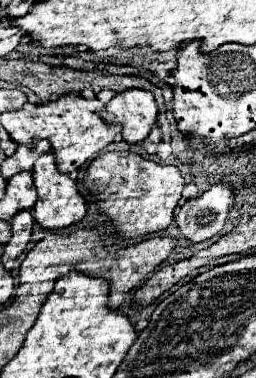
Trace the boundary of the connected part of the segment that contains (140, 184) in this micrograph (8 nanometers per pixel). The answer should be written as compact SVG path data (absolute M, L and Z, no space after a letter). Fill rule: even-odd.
M107 152L89 164L83 184L89 194L101 196L95 198L95 204L99 212L109 218L109 222L115 222L115 236L133 240L165 230L171 224L185 180L177 166L161 166L133 152Z

